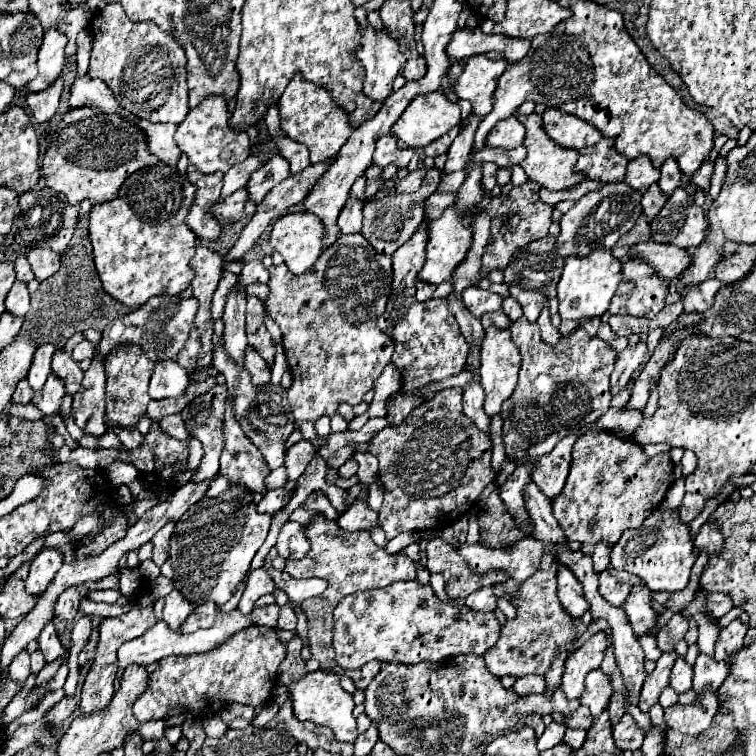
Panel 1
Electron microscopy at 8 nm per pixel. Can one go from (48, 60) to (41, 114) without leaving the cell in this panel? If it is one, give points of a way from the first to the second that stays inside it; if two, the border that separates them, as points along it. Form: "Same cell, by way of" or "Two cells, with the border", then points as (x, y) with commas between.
Two cells, with the border (28, 93), (37, 93), (45, 91), (47, 88), (49, 88), (49, 86), (52, 86), (54, 83), (56, 83), (56, 81), (60, 77)

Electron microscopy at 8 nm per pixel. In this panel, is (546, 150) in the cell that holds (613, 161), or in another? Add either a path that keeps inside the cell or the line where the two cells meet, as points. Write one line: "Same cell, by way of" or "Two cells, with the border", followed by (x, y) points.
Two cells, with the border (578, 151), (578, 160), (577, 163), (574, 165), (574, 169), (576, 171), (581, 171), (582, 173), (584, 173), (586, 179)

